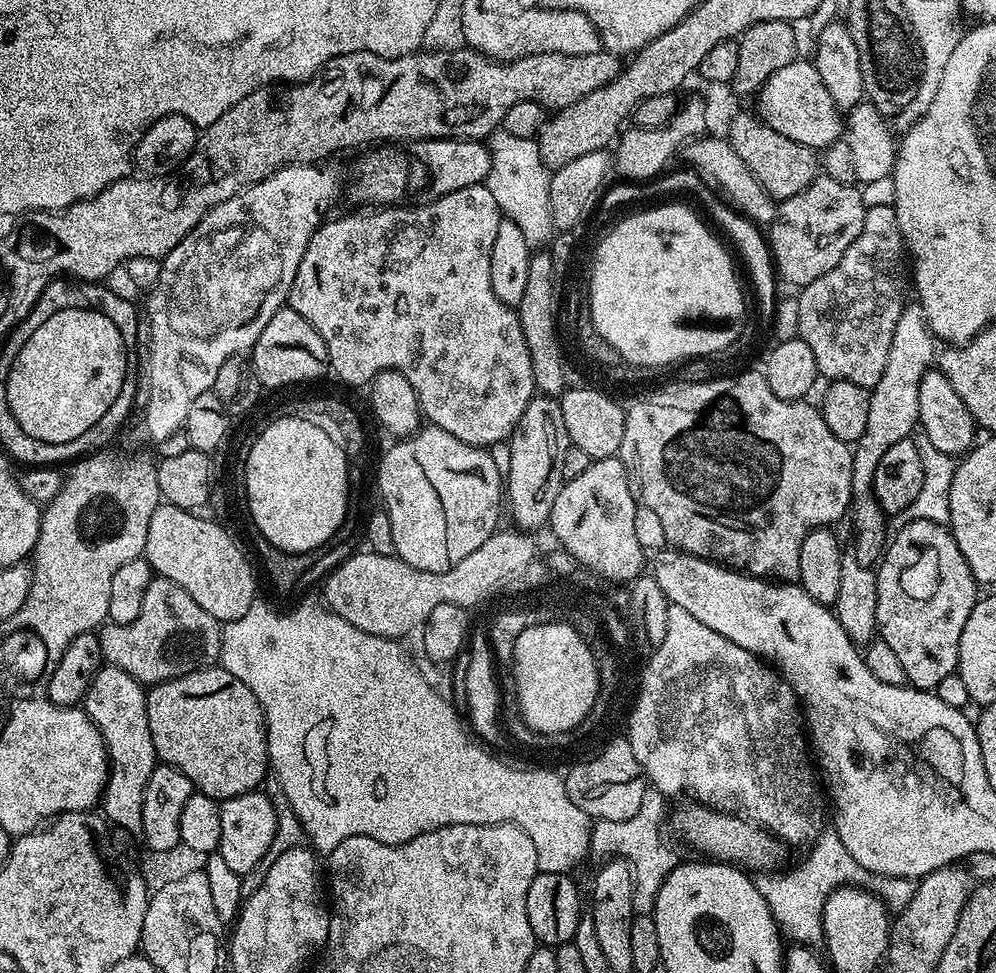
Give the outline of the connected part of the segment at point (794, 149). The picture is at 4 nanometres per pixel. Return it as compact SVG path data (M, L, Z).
M740 110L726 138L734 146L734 150L738 150L738 158L742 158L746 166L750 166L754 178L762 182L764 189L777 202L806 190L806 186L810 186L818 175L818 156L813 149L778 134L777 130L752 112L750 114L746 110Z

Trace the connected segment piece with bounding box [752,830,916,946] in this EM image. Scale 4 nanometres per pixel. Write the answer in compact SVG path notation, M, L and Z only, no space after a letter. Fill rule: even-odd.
M835 830L821 832L816 843L811 845L808 861L800 864L782 876L772 875L769 871L760 870L752 876L754 886L758 886L758 894L766 898L766 906L770 906L770 914L780 927L781 933L788 936L796 944L816 946L824 938L824 907L828 895L841 886L867 888L875 896L879 896L885 905L892 910L902 910L910 902L916 884L907 876L879 876L854 862L850 858L850 850L842 846L842 838L838 838Z

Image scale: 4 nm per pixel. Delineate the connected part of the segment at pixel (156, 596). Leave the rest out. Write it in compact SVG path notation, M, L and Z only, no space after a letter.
M153 575L150 586L146 586L146 598L142 598L142 610L134 622L125 624L105 623L99 629L100 654L111 667L126 670L130 678L134 678L139 684L151 686L161 684L174 678L182 678L186 674L196 672L199 668L211 668L220 659L220 633L221 621L206 614L182 586L170 582L170 578Z

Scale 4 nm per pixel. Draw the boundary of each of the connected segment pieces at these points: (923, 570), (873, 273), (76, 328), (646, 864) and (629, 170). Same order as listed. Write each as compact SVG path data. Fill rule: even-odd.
M912 521L905 528L897 531L892 540L887 541L882 553L882 559L875 569L876 585L878 586L878 606L876 607L876 630L879 639L886 642L886 646L894 649L894 654L902 662L902 670L906 670L906 678L911 687L921 690L935 690L942 678L953 675L957 671L959 662L959 643L962 639L962 626L966 626L966 618L970 618L970 610L978 599L978 585L972 577L970 566L966 566L966 558L962 558L962 550L958 550L958 542L954 542L951 531L945 525L930 521Z
M887 204L886 206L865 208L864 217L862 218L862 234L858 234L858 238L854 238L854 242L850 242L849 248L846 249L846 254L842 254L842 258L838 258L838 266L834 266L834 270L826 270L826 274L822 274L822 278L814 278L814 282L810 282L800 288L800 301L798 302L798 330L800 334L798 339L806 342L806 346L810 346L810 351L814 353L817 373L823 379L825 376L825 381L845 380L846 382L854 382L854 386L862 386L869 390L876 385L878 378L882 378L882 370L886 370L886 358L890 354L890 342L894 339L894 326L898 326L898 314L902 314L904 309L906 303L904 291L907 288L909 291L910 264L906 259L902 230L898 230L898 214L895 207Z
M89 308L58 310L58 314L46 318L46 322L42 322L42 326L38 326L38 330L34 330L34 334L30 334L30 338L26 338L26 346L22 346L18 350L18 358L14 358L14 366L8 368L6 402L10 402L10 414L14 414L14 418L18 418L18 426L22 430L26 430L26 434L30 434L30 438L38 438L42 442L69 444L74 442L74 438L86 436L90 426L94 426L94 422L98 422L98 418L102 418L102 414L106 414L106 410L110 410L110 406L114 406L114 398L118 398L118 394L122 390L122 382L130 370L128 352L129 349L122 342L122 334L118 334L118 326L114 326L114 322L110 322L110 318L106 318L106 314L95 312Z
M649 786L642 798L642 806L634 813L634 818L622 822L597 820L591 825L591 855L599 858L619 858L632 867L632 901L638 916L651 916L656 907L656 895L664 879L681 863L682 856L672 844L660 837L660 823L665 823L665 797Z
M696 94L689 95L689 100L679 105L676 113L670 118L668 127L646 130L645 128L629 127L621 131L618 139L615 141L614 149L614 168L620 171L625 181L645 182L651 176L659 177L661 173L669 167L668 163L672 160L672 155L679 153L681 149L692 143L693 140L707 133L704 105L701 97ZM664 168L664 169L663 169ZM661 171L661 172L660 172ZM660 172L660 173L659 173Z

